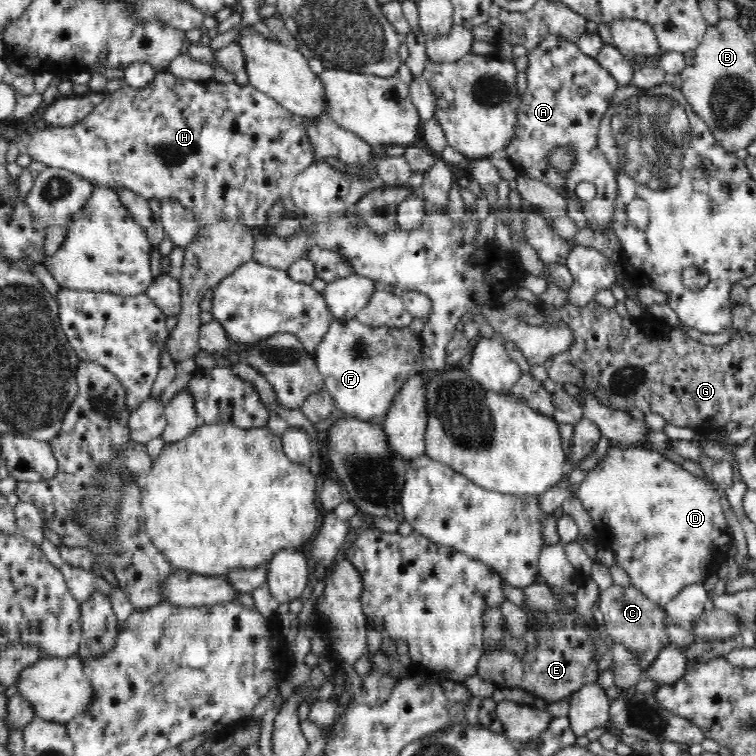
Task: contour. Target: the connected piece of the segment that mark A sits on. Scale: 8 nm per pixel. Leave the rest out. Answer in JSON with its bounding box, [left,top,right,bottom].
[505,34,618,232]

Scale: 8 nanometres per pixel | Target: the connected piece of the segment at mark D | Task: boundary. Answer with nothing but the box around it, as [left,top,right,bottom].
[576,442,733,609]

